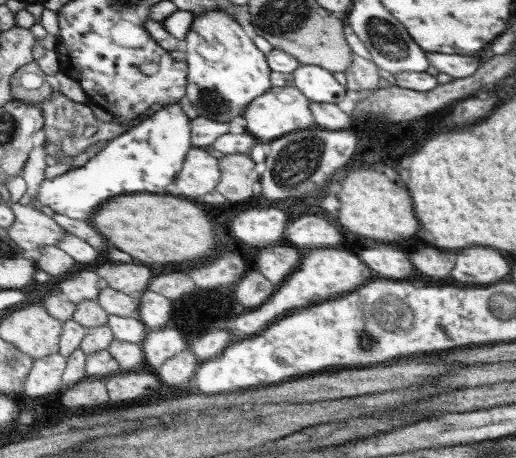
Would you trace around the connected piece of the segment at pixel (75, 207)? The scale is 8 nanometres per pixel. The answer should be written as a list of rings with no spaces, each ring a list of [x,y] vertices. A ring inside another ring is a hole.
[[[181,100],[163,106],[136,127],[107,143],[84,166],[69,170],[52,180],[43,180],[36,197],[39,204],[51,208],[53,213],[91,223],[95,208],[113,196],[123,192],[167,192],[167,186],[179,178],[179,172],[182,172],[187,156],[194,147],[192,118],[187,116],[184,103],[185,100]]]

